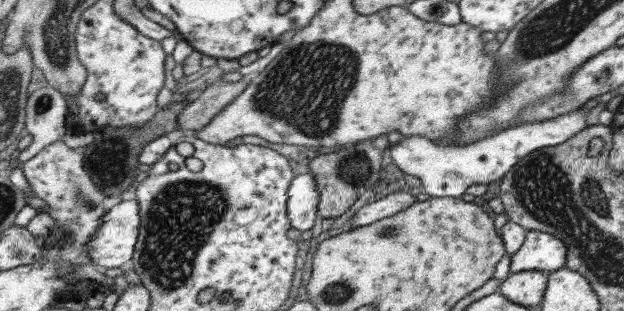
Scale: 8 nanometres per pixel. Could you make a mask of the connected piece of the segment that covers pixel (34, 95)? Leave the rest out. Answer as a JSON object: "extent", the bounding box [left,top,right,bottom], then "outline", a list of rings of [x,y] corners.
{"extent":[16,85,67,165],"outline":[[[45,85],[43,88],[35,89],[31,94],[28,94],[26,106],[24,107],[24,133],[29,133],[32,140],[25,149],[18,151],[16,159],[19,165],[33,157],[46,145],[60,139],[66,131],[67,125],[66,99],[59,91]]]}

